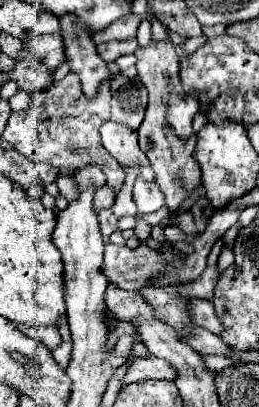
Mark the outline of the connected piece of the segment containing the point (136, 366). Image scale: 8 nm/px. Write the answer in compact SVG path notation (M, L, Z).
M128 356L126 362L126 376L122 378L122 388L136 382L136 380L146 380L146 378L156 378L156 380L174 380L176 370L160 360L160 358L138 358L138 356Z

